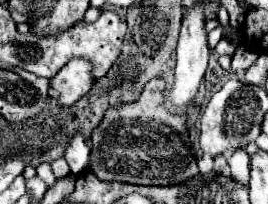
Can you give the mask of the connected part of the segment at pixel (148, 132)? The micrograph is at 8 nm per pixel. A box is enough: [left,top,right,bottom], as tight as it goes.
[89,80,197,186]

